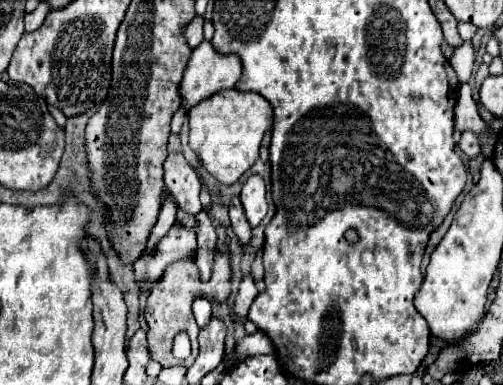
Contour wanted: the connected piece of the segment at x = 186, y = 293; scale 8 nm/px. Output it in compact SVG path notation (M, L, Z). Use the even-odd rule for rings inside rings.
M220 247L216 249L216 257L214 257L214 269L212 269L212 277L210 281L200 281L198 275L198 265L194 259L182 259L176 261L172 265L168 265L166 273L162 275L162 279L158 283L154 283L148 303L144 307L144 319L148 323L148 349L154 361L158 361L162 367L172 367L172 365L186 365L190 367L192 361L198 355L198 325L194 321L192 315L192 301L196 297L204 297L212 303L224 303L230 297L230 285L232 285L232 265L230 265L230 257L228 253L220 251ZM176 333L186 333L190 337L190 345L192 345L192 353L188 359L178 361L172 355L172 341L176 337Z

